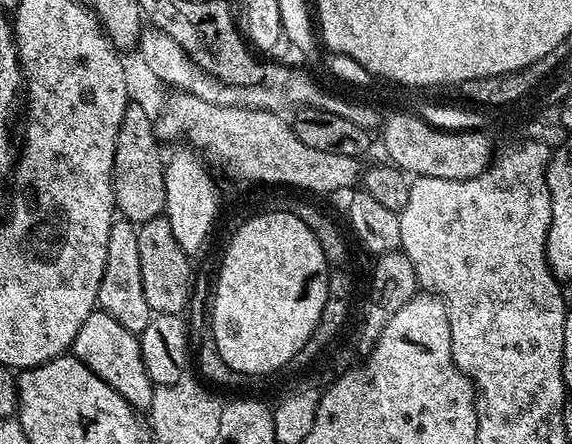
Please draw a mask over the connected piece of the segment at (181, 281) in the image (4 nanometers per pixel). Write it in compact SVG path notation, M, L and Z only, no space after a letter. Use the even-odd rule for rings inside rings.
M161 214L150 218L137 227L138 259L142 261L142 291L146 293L146 302L150 302L153 313L180 314L188 304L188 295L192 292L192 263L182 246L170 230L168 217Z

